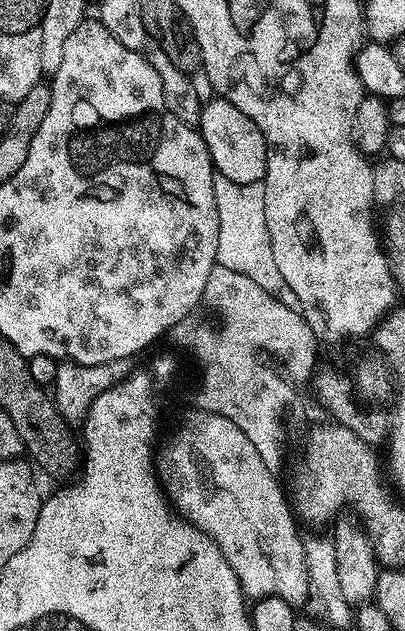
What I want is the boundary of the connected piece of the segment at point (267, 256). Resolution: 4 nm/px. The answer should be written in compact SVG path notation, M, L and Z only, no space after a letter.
M214 175L213 189L215 206L219 210L217 264L243 274L243 278L251 278L255 286L261 286L261 280L269 280L263 290L273 288L273 292L281 292L283 274L277 276L279 266L275 266L275 253L271 250L271 238L267 234L267 218L263 210L264 183L237 185L229 178Z

